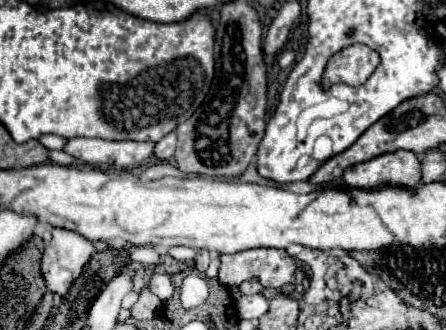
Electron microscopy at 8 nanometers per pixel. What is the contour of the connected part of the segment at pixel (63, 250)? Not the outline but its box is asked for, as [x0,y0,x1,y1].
[41,228,95,298]

